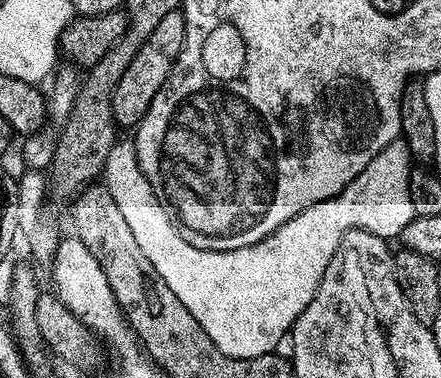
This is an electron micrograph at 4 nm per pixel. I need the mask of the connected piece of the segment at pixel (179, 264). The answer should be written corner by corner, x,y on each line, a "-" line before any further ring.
398,137
379,151
342,193
298,213
262,241
233,251
198,249
180,236
167,207
153,193
138,165
131,138
117,138
110,157
106,157
102,183
118,201
138,249
150,257
150,265
174,289
174,297
190,309
194,321
206,329
210,341
224,355
253,359
275,352
279,339
291,332
296,318
310,305
340,238
351,231
369,231
392,241
410,225
413,214
408,182
413,166
406,143

